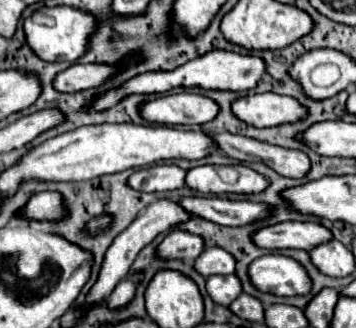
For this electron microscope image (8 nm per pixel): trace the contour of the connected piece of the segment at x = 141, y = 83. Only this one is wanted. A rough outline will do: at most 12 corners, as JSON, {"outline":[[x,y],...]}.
{"outline":[[209,51],[173,71],[141,73],[99,93],[105,111],[133,93],[175,87],[249,91],[263,61]]}

